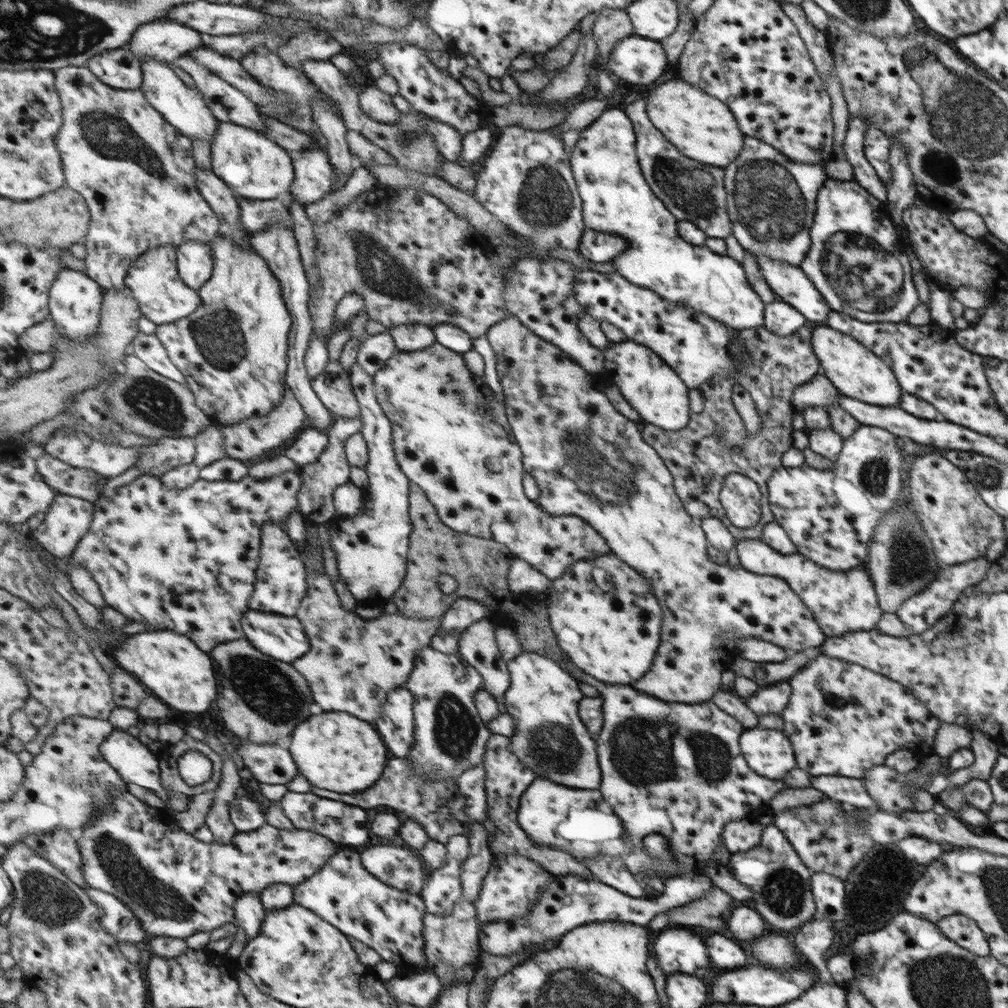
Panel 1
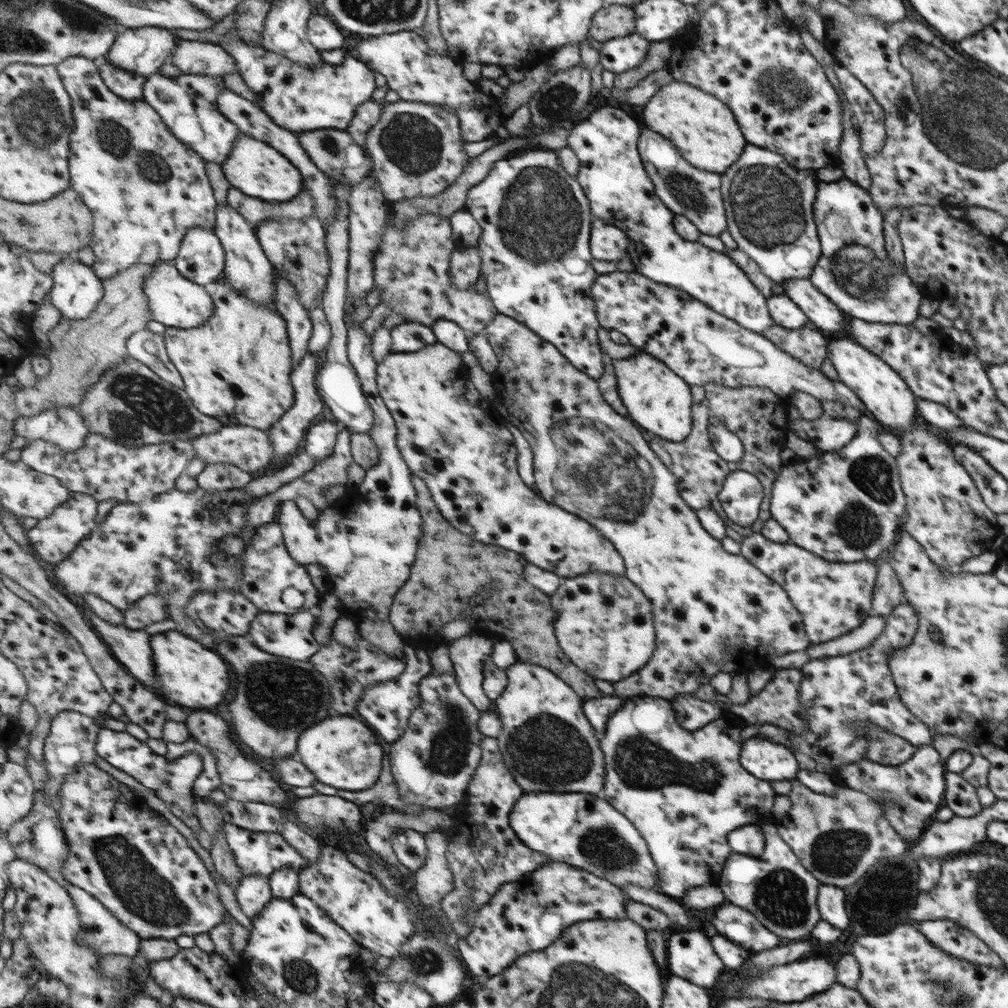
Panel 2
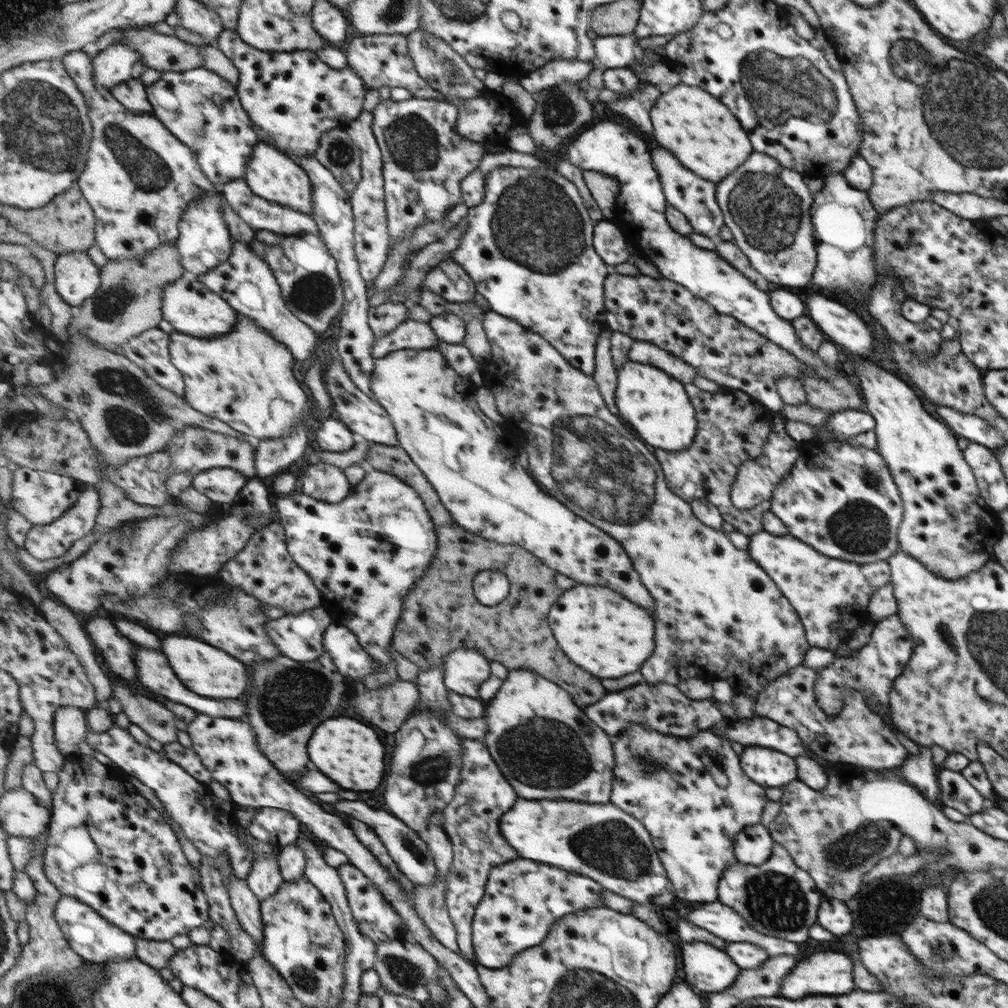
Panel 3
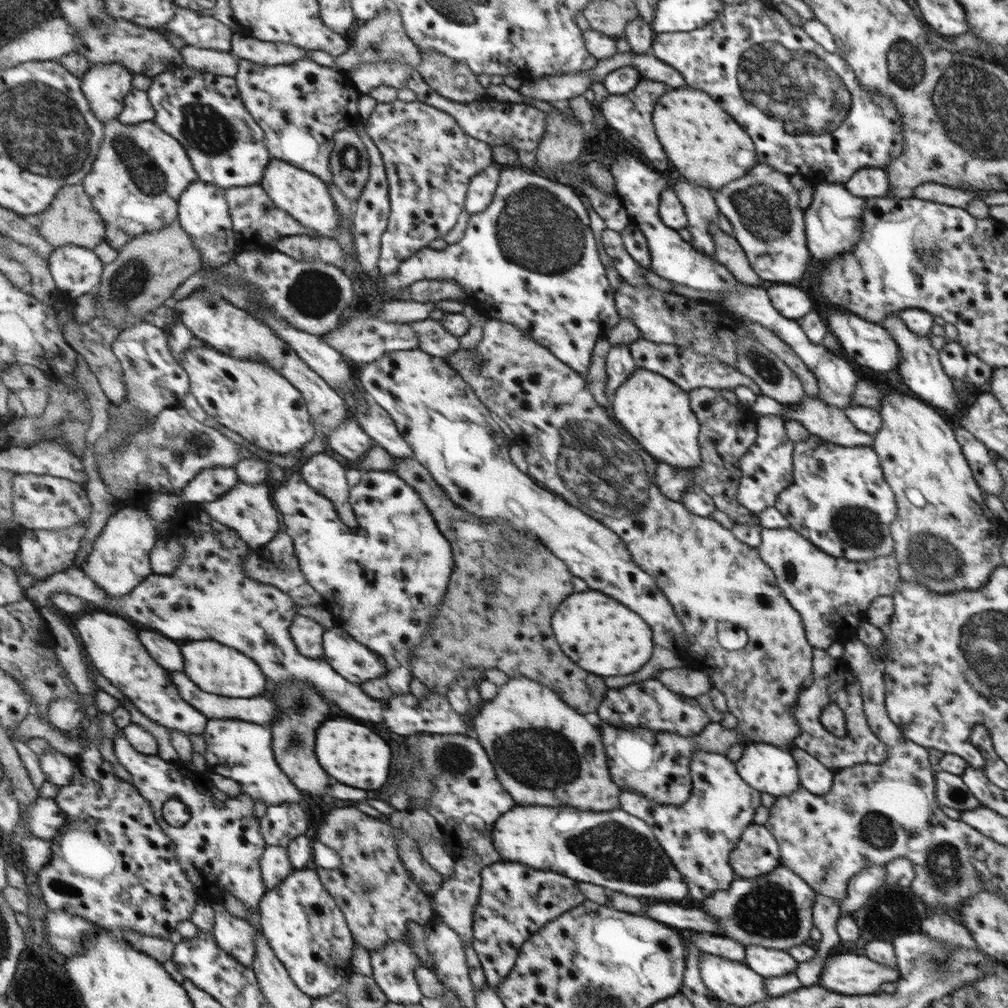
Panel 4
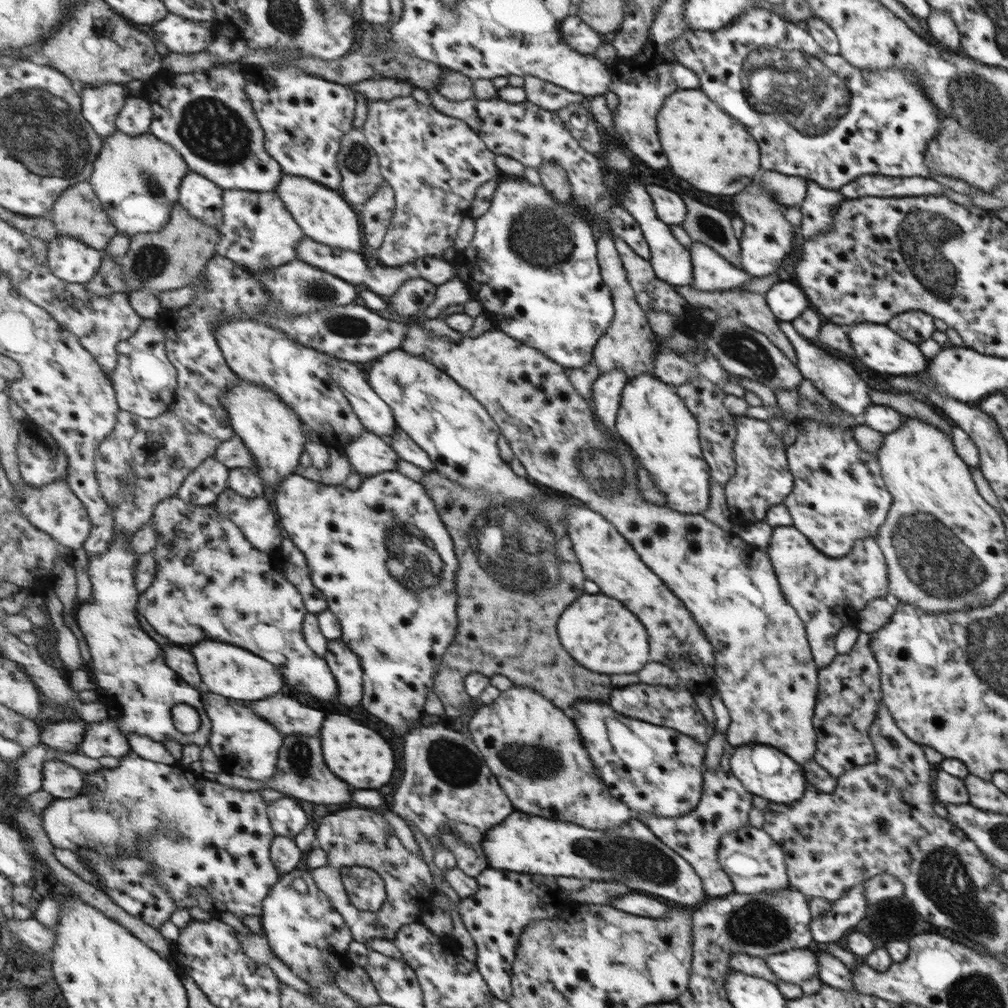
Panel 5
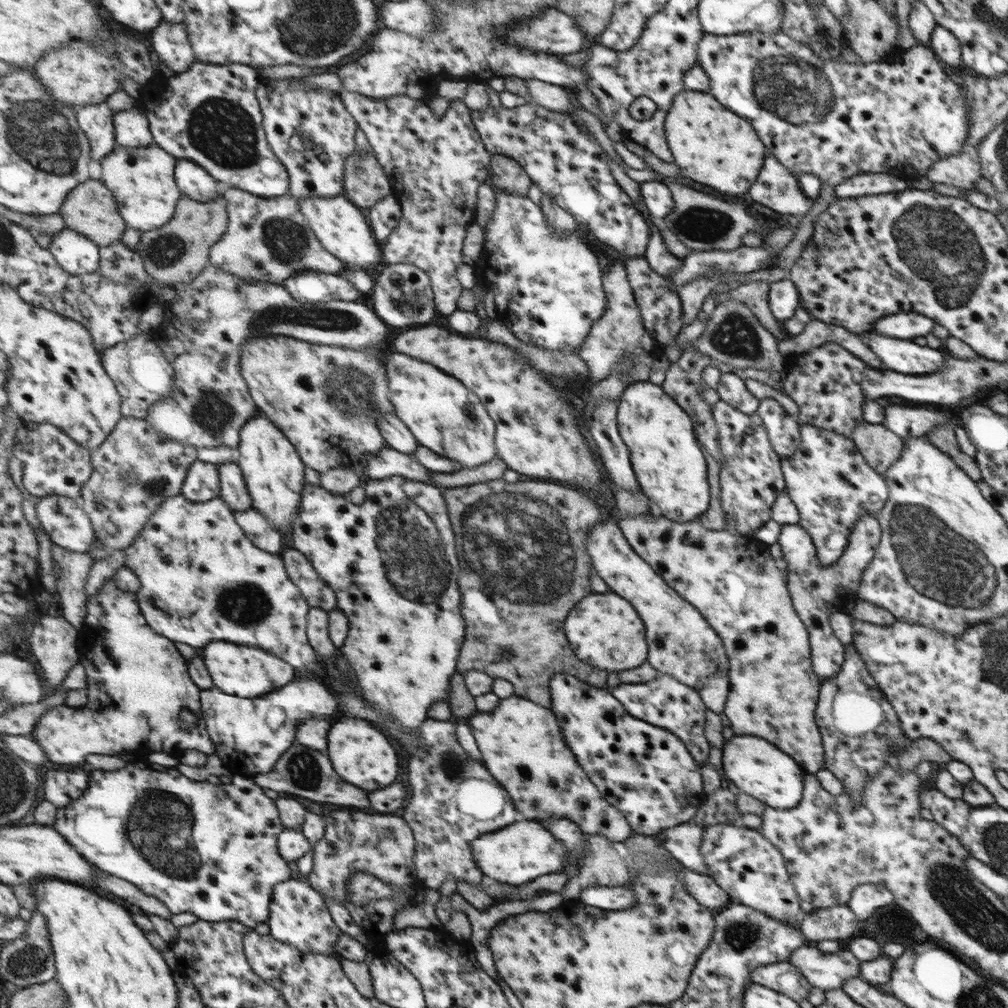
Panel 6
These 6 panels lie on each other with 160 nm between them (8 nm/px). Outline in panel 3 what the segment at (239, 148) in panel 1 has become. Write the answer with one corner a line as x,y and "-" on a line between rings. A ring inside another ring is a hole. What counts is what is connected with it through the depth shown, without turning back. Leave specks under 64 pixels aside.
259,141
254,148
251,163
247,166
245,177
247,186
257,196
274,201
299,212
311,214
314,208
314,186
305,169
301,168
291,157
269,142

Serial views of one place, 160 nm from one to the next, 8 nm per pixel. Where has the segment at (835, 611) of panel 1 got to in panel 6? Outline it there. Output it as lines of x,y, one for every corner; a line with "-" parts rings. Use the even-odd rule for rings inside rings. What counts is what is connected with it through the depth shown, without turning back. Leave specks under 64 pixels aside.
873,513
863,515
857,520
857,524
850,532
849,542
837,562
822,567
817,559
817,549
814,547
810,533
798,524
780,525
780,533
775,546
779,546
784,566
782,567
787,579
787,588
793,601
793,607
797,611
800,621
810,633
811,657
813,658
813,670
819,680
833,680
842,669
845,660
845,646
834,635
833,628
829,623
830,612
833,609
841,610
841,604
836,595
836,588
842,586
851,594
853,601
858,599
857,588
861,582
863,570
873,560
878,542
881,539
881,528

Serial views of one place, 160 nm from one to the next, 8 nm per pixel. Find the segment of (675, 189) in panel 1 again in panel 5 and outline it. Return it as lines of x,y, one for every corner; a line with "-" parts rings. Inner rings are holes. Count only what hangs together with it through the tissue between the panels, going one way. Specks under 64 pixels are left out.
693,242
689,251
693,268
690,287
699,292
737,289
754,277
726,261
707,244

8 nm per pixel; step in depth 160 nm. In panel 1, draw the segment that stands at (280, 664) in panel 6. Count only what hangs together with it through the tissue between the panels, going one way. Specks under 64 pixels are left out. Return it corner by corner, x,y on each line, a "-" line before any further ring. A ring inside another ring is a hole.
155,628
135,634
115,651
116,664
129,672
171,708
183,713
205,712
217,700
217,676
211,656
195,646
187,636

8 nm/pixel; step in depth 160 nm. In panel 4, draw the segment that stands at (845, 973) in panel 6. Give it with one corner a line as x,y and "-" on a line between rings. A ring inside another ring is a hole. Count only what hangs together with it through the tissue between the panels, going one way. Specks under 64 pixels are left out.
751,945
744,947
744,951
746,960
743,964
754,969
763,978
789,974
794,972
797,966
794,957
784,950

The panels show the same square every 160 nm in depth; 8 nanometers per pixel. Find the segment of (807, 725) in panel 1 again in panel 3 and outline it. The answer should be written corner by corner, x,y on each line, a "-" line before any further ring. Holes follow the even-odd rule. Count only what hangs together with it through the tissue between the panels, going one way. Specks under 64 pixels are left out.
896,614
873,622
873,625
869,641
861,649
853,652
851,657
836,657
833,663
818,669
814,695
817,697
817,704
821,706
822,712
827,714
827,717
839,714
846,704
845,694
849,688
863,694
866,704
870,705
870,711
878,713
883,723
893,725
889,692
893,688
894,680
898,679
905,670
914,651
914,642
911,641
910,633

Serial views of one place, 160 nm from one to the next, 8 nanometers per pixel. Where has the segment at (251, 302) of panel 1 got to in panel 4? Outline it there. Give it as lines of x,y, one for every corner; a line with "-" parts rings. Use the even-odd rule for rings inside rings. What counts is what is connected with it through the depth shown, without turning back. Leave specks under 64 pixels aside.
207,344
187,351
181,365
190,376
190,392
199,404
258,449
284,455
302,451
317,436
303,393
273,365
239,360

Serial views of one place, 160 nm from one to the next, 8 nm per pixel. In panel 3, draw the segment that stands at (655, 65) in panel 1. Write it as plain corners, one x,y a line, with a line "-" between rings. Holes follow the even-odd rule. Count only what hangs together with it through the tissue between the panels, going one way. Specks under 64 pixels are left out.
633,33
623,36
598,36
594,40
596,59
605,69
627,67
638,55
636,40

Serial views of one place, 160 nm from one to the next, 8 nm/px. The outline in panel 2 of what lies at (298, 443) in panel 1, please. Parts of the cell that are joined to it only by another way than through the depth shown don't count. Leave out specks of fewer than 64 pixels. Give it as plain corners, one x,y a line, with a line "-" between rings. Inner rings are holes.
320,419
306,434
301,452
321,460
333,455
341,428
342,426
337,421

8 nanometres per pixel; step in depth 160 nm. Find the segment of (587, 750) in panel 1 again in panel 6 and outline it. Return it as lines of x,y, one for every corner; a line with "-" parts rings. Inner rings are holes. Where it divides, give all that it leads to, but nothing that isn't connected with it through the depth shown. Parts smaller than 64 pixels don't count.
515,694
511,698
501,700
499,707
493,712
477,713
467,721
482,752
483,763
490,769
490,774
507,788
511,798
515,800
515,806
527,818
568,818
581,828
583,834
599,833
616,845
633,834
626,817
610,805
599,792
598,786
591,781
590,774
579,766
575,753
571,752
571,748
565,742
565,733
553,710

